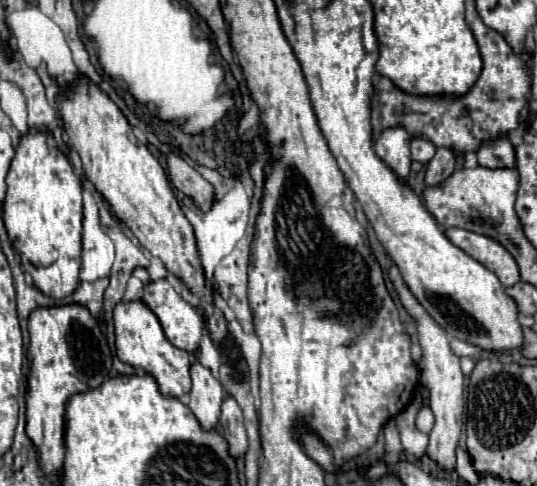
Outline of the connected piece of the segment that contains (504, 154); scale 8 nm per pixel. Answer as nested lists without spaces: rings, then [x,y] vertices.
[[[505,136],[493,142],[483,142],[477,152],[477,160],[483,168],[513,168],[515,148]]]

